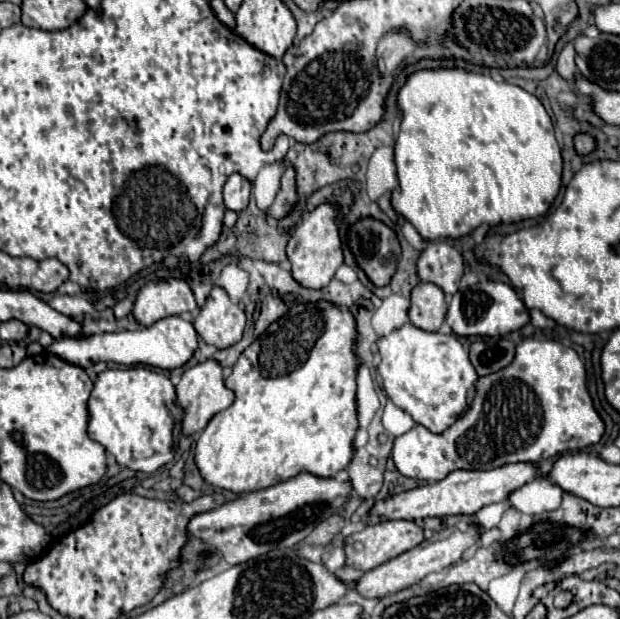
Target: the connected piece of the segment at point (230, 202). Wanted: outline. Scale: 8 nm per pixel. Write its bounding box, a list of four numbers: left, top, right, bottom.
[223,173,251,211]

